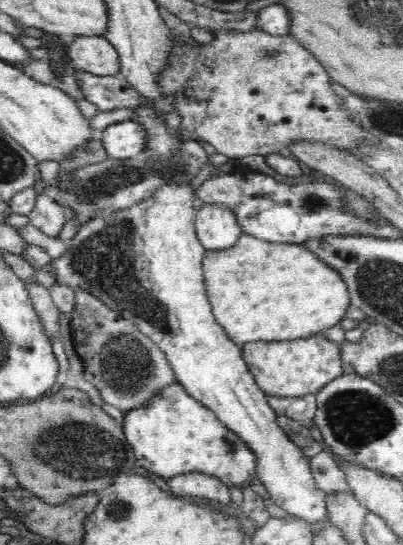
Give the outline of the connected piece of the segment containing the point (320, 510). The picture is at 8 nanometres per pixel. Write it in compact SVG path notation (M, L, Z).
M141 105L133 110L132 120L143 124L146 130L146 146L143 153L149 154L151 163L162 164L162 179L159 192L145 198L139 204L133 204L129 208L115 209L107 218L93 217L83 220L77 234L68 242L67 250L50 265L55 272L56 282L66 284L71 290L86 290L103 302L110 310L118 313L126 319L131 319L138 330L148 336L165 354L169 364L173 367L177 382L185 387L185 390L197 402L204 404L212 410L217 418L227 428L231 429L241 441L245 442L253 453L257 455L257 476L265 485L270 500L276 507L281 507L297 519L305 520L309 524L317 524L328 517L326 505L326 492L321 490L315 482L310 459L305 456L287 433L277 424L277 413L269 406L268 396L258 387L255 377L249 372L249 367L242 357L242 347L235 344L215 320L209 303L204 281L202 260L204 252L197 232L194 220L198 210L193 208L196 196L189 184L175 185L167 182L168 165L175 167L171 158L177 158L173 154L179 152L181 138L178 132L169 132L165 125L165 119L159 109Z

